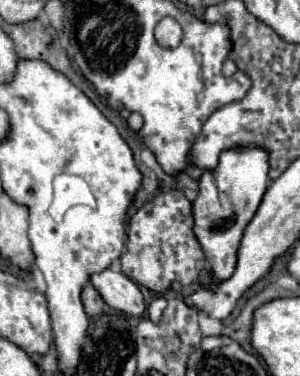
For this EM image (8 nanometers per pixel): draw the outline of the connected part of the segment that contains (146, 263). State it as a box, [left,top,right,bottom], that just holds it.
[121,189,205,293]

